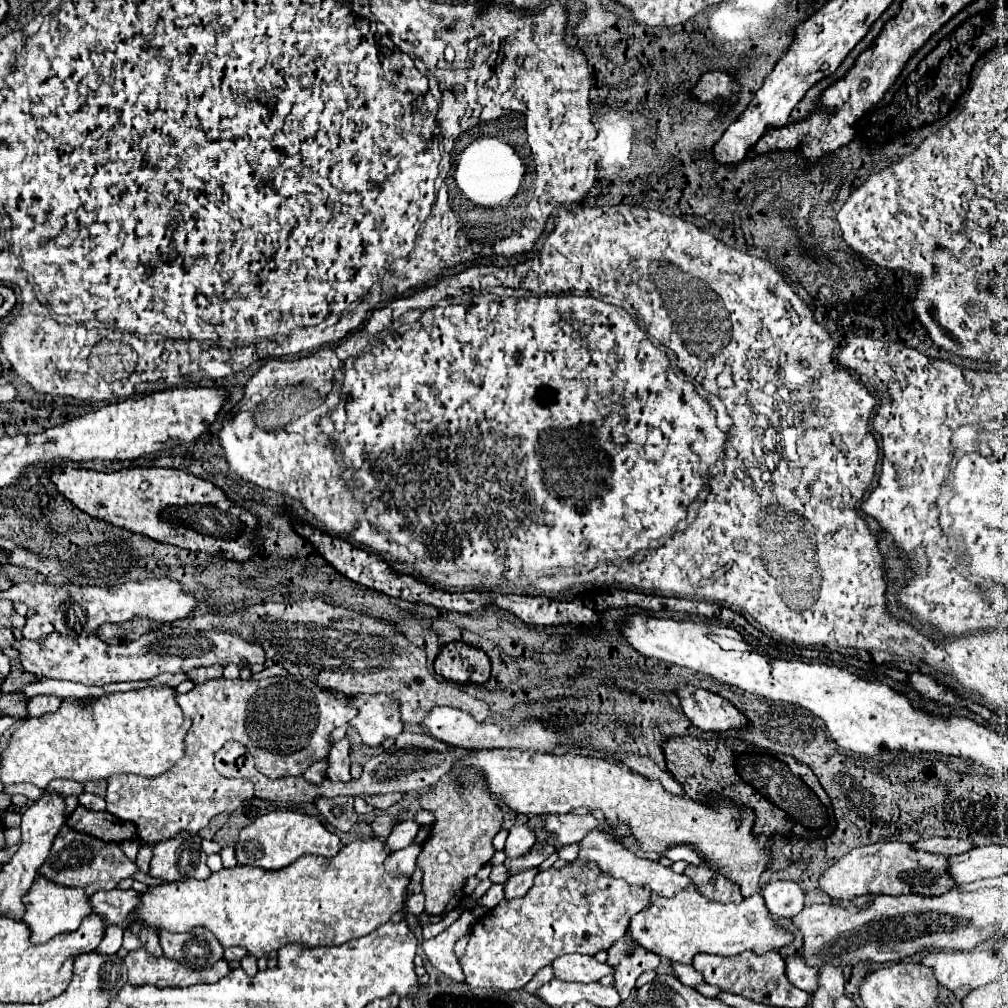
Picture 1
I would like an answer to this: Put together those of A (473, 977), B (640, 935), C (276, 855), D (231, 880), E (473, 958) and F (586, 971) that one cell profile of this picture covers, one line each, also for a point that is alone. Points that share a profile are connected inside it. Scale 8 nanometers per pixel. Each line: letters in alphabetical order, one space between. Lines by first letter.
A E
B
C
D
F

